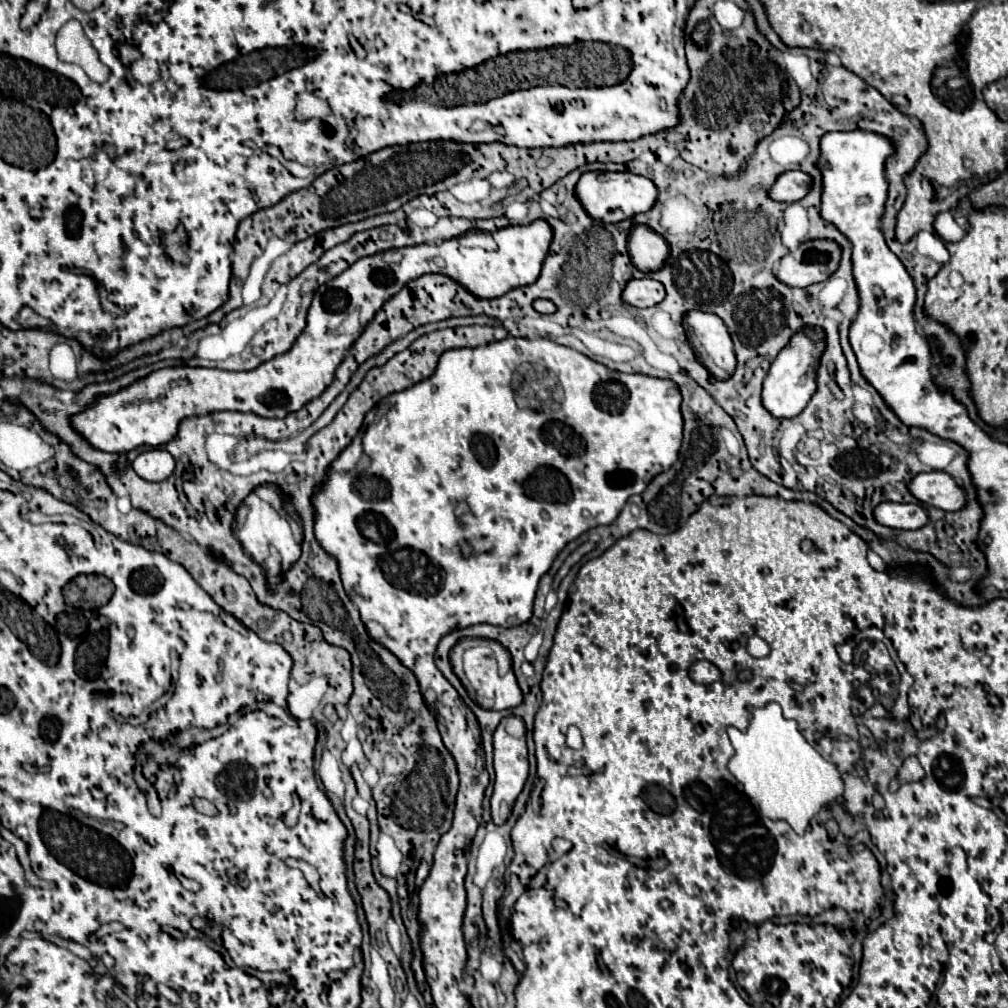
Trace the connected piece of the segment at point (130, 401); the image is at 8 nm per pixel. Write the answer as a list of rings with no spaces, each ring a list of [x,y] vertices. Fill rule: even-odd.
[[[535,220],[527,226],[507,226],[497,232],[481,232],[481,230],[473,230],[473,232],[491,236],[495,242],[495,248],[493,250],[463,248],[457,242],[457,238],[451,238],[451,240],[443,240],[441,244],[417,244],[409,248],[399,248],[399,256],[401,256],[399,262],[387,262],[383,254],[359,258],[353,266],[349,266],[339,276],[335,276],[331,282],[325,282],[315,290],[313,302],[307,312],[307,326],[297,336],[293,346],[285,354],[279,354],[259,364],[255,370],[227,372],[227,370],[217,370],[217,368],[193,368],[193,366],[173,366],[173,368],[155,370],[149,376],[129,384],[127,388],[121,388],[113,394],[97,396],[93,406],[85,408],[79,414],[73,414],[69,422],[73,430],[77,430],[93,448],[103,450],[103,452],[125,454],[143,444],[155,448],[155,446],[169,442],[169,438],[177,434],[177,422],[181,422],[181,418],[187,418],[187,416],[201,416],[201,414],[211,414],[219,410],[237,410],[237,412],[255,412],[265,418],[283,418],[285,414],[305,406],[305,402],[317,398],[325,390],[325,386],[329,386],[329,382],[333,380],[333,370],[337,368],[337,362],[341,362],[341,358],[345,356],[345,350],[349,350],[349,346],[359,338],[361,330],[373,318],[373,314],[393,294],[397,294],[409,280],[435,272],[435,274],[443,274],[455,280],[465,290],[469,290],[469,294],[473,294],[475,298],[495,298],[519,286],[533,284],[539,278],[541,264],[549,252],[549,244],[553,238],[551,226],[545,220]],[[355,310],[357,310],[357,334],[349,334],[345,330],[345,320]]]

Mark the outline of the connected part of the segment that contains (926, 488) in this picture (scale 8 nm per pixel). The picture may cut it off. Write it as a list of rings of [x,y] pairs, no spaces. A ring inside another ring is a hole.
[[[947,472],[917,474],[907,488],[921,504],[929,504],[945,512],[953,512],[965,506],[963,490]]]

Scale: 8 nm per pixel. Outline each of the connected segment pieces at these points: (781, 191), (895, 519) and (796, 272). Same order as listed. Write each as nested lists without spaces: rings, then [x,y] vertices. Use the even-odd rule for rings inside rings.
[[[799,170],[783,172],[777,176],[775,184],[769,188],[769,198],[775,202],[787,202],[787,204],[797,202],[807,194],[809,182],[811,178]]]
[[[881,502],[873,510],[873,518],[879,524],[897,530],[917,530],[925,526],[925,522],[929,520],[919,504],[895,504],[895,502]]]
[[[807,240],[799,244],[795,250],[791,250],[787,256],[783,256],[779,266],[773,268],[773,274],[779,282],[787,286],[805,288],[805,286],[827,280],[839,266],[839,254],[841,254],[841,248],[833,240]]]

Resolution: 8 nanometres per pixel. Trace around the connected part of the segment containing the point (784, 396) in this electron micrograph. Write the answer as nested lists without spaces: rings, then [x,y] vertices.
[[[817,330],[817,332],[797,332],[789,342],[789,346],[779,352],[779,356],[775,358],[773,366],[769,368],[763,380],[763,392],[761,392],[761,404],[773,418],[791,420],[803,412],[803,408],[807,406],[807,402],[817,390],[815,372],[817,372],[817,362],[821,358],[823,348],[825,344]]]

